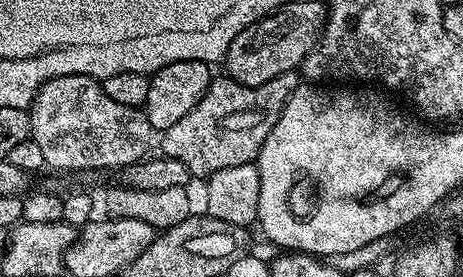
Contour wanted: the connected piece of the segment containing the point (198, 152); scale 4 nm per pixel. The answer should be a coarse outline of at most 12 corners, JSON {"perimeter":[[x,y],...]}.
{"perimeter":[[215,78],[160,135],[194,177],[255,162],[300,86]]}

